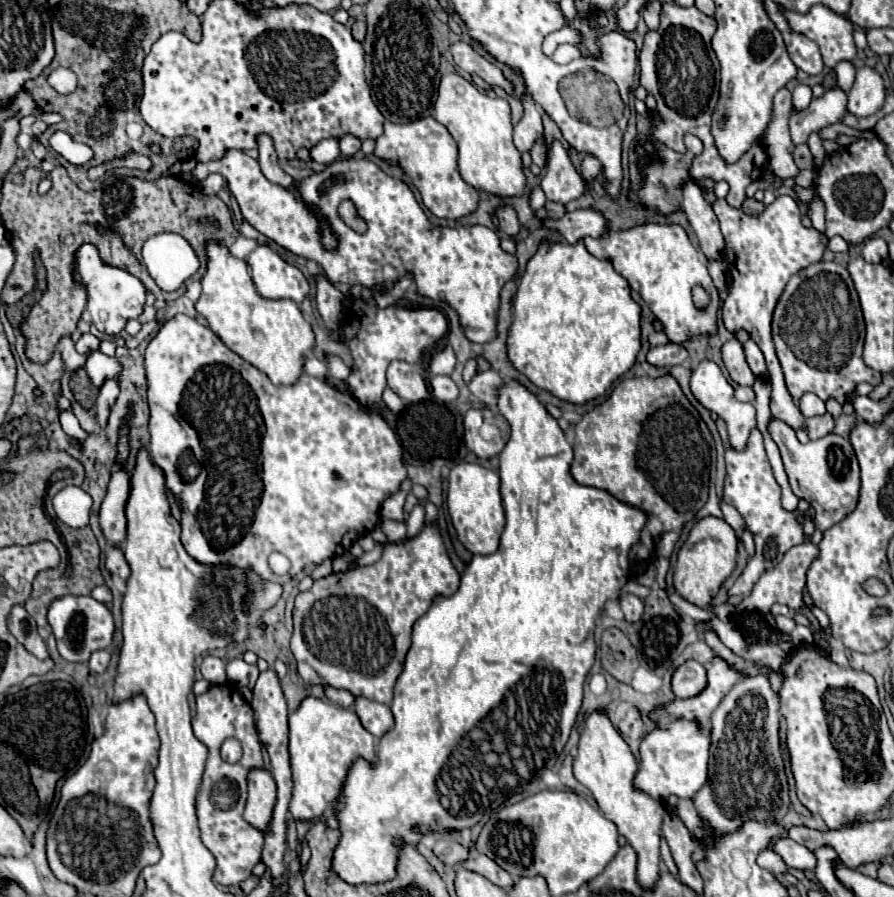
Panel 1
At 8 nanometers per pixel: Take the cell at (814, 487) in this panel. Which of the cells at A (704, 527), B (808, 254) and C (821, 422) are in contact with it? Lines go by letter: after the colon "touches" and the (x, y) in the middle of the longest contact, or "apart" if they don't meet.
A: apart
B: touches (784, 422)
C: touches (820, 437)

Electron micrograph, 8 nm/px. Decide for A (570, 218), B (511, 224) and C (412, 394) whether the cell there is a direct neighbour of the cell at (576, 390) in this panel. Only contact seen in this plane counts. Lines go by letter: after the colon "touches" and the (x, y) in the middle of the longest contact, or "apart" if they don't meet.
A: touches (572, 244)
B: apart
C: apart

